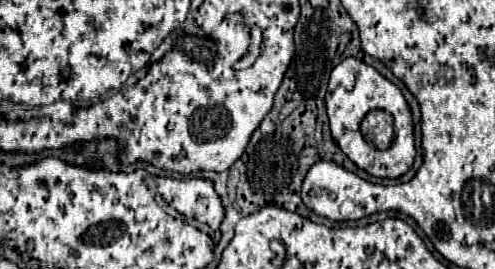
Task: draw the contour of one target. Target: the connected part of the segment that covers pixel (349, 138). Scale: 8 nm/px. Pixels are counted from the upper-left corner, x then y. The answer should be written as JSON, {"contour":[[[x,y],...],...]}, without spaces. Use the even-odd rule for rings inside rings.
{"contour":[[[345,58],[331,72],[325,102],[327,102],[327,114],[335,142],[359,168],[363,168],[365,172],[377,178],[399,178],[413,166],[417,152],[415,152],[411,108],[405,96],[401,94],[401,90],[385,76],[381,76],[373,66],[367,66],[363,60],[357,58]],[[371,108],[383,108],[387,112],[393,112],[395,142],[387,150],[375,150],[375,146],[367,146],[367,142],[363,142],[363,136],[359,134],[359,122],[363,120],[363,114],[367,114],[367,110]]]}

